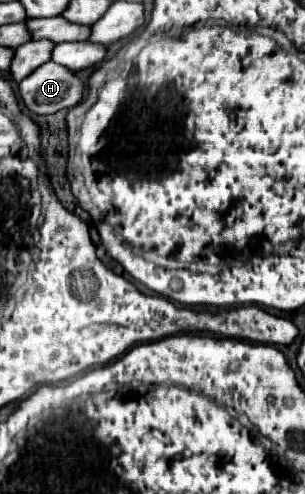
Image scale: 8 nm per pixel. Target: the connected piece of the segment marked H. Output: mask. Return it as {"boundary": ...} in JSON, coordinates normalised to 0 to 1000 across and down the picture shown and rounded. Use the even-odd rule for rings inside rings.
{"boundary":[[[167,126],[134,130],[62,166],[62,194],[108,231],[174,231],[200,219],[233,219],[266,202],[266,190],[266,162],[220,138]]]}

